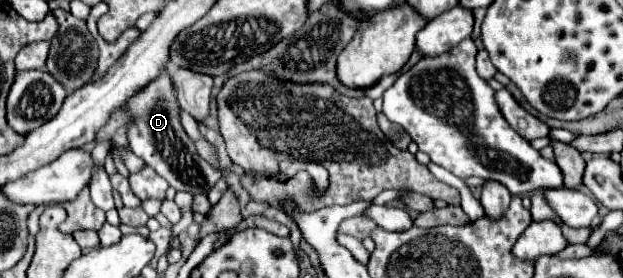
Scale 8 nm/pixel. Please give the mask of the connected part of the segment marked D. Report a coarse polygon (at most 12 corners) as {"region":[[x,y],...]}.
{"region":[[167,71],[129,99],[131,151],[173,189],[207,193],[221,171],[179,123]]}

